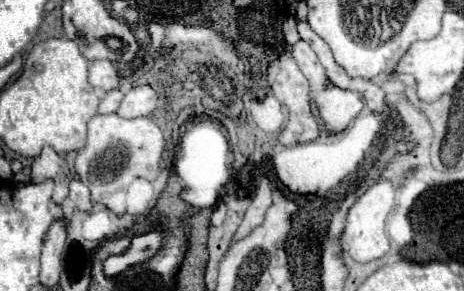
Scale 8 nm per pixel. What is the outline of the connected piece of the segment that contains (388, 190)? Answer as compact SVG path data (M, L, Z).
M380 179L378 183L374 183L360 199L356 199L356 203L350 207L348 211L348 219L346 219L346 229L344 229L344 241L350 247L350 255L354 261L358 263L368 263L368 261L376 261L380 257L384 257L390 251L390 243L384 231L384 221L390 213L390 209L394 207L394 189L388 181Z

